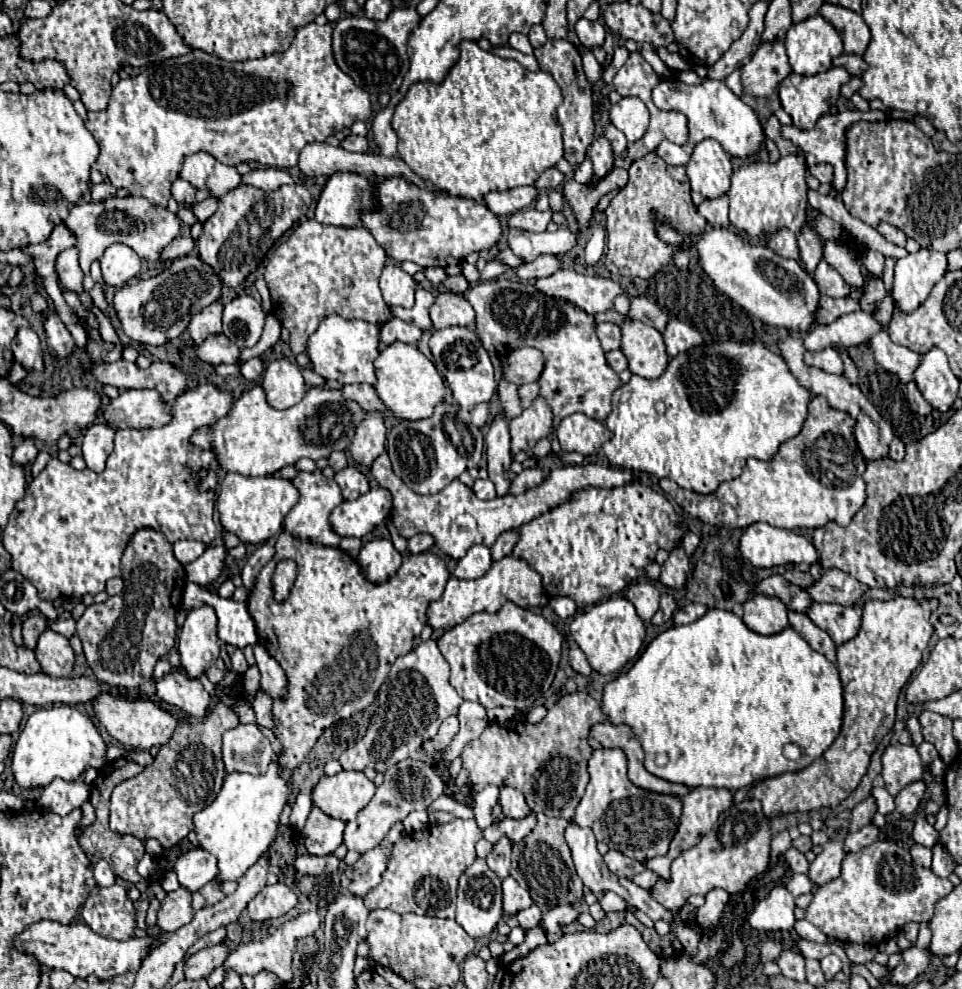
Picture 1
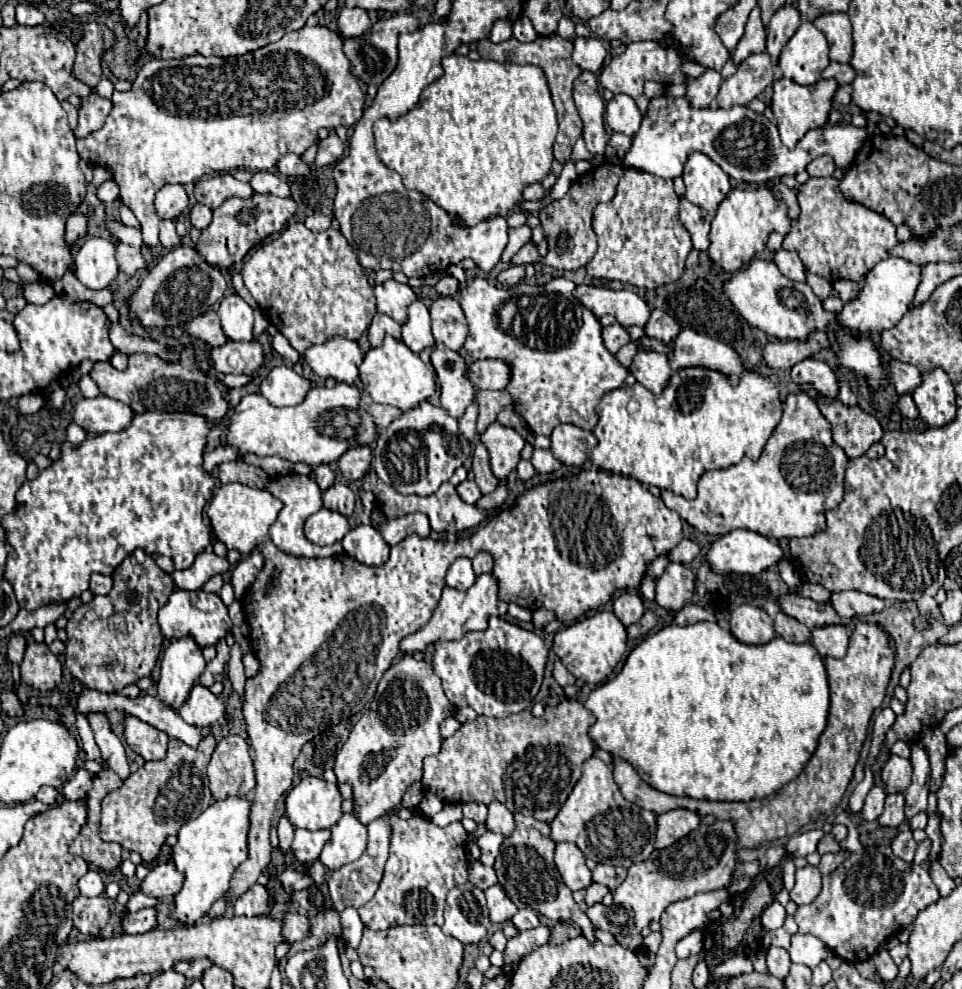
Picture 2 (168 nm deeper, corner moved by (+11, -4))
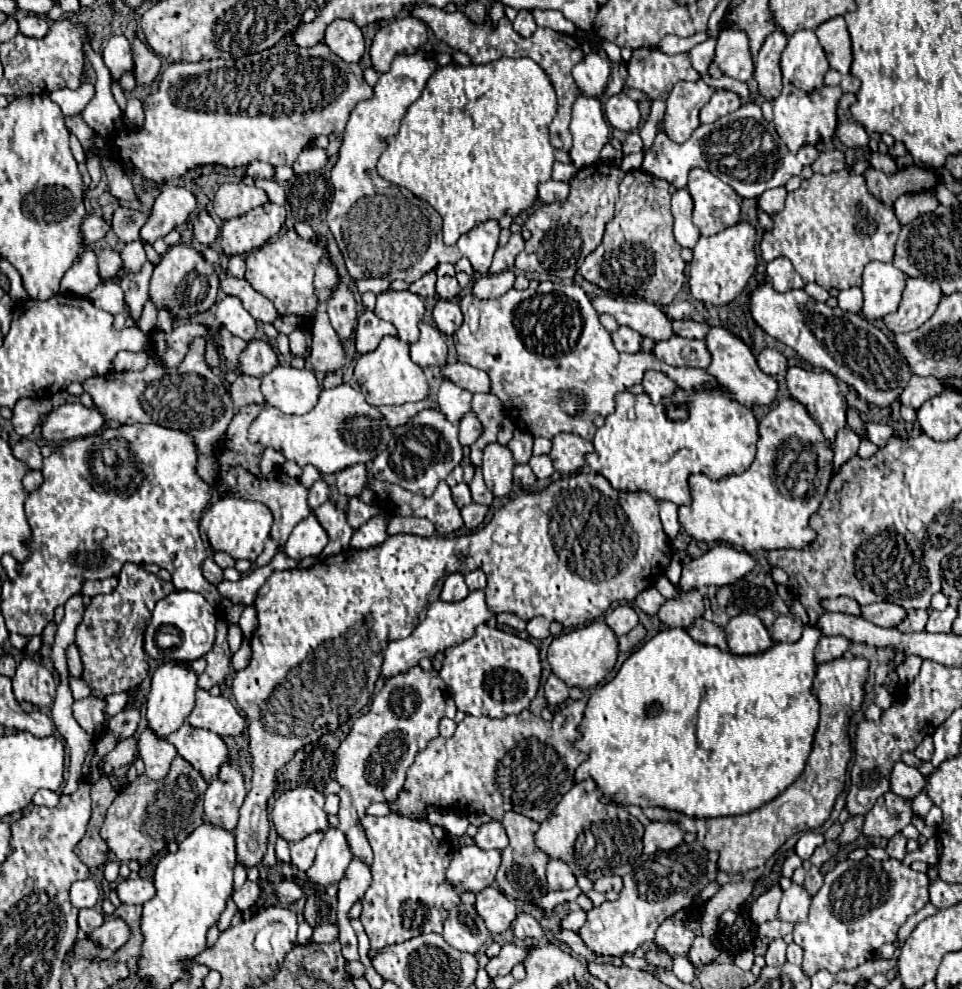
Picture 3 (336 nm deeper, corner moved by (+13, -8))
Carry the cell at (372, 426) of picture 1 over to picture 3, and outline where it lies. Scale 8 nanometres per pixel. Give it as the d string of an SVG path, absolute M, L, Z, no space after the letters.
M354 464L354 466L348 466L344 470L340 470L336 474L338 478L338 490L340 494L346 494L346 496L360 496L364 484L366 484L366 466L364 464Z

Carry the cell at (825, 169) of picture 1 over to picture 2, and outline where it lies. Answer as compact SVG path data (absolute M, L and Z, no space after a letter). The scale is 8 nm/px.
M820 156L820 158L814 158L806 170L810 176L832 176L832 172L836 170L836 164L828 156Z

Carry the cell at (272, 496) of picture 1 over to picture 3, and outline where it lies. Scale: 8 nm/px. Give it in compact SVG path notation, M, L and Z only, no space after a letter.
M226 496L204 510L200 526L204 528L208 542L214 550L222 550L222 552L230 554L234 560L244 558L244 560L254 562L260 556L260 552L264 550L266 538L270 536L272 522L274 522L272 512L264 504L246 500L246 498Z

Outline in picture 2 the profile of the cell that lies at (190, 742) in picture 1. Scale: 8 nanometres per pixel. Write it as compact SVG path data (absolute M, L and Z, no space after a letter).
M204 736L198 748L190 748L184 742L170 738L166 760L146 762L128 776L122 788L110 792L102 800L102 840L118 842L124 850L138 852L144 862L152 862L168 836L178 834L184 822L200 816L212 804L206 766L214 746L216 740L212 736Z

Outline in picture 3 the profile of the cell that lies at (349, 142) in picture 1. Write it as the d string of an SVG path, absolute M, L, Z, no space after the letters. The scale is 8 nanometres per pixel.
M312 146L312 148L306 148L306 150L298 156L298 160L294 162L292 168L294 168L296 174L304 174L304 172L316 172L316 170L324 168L326 164L328 164L328 154L326 154L326 150Z

